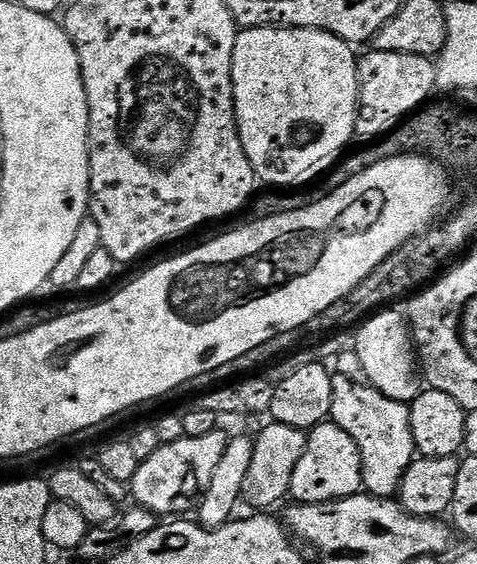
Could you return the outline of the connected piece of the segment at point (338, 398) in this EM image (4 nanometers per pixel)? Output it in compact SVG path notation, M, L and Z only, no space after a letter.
M334 373L331 420L343 428L359 448L364 493L392 499L400 491L403 476L415 457L409 406L383 396L368 384L360 386L347 380L347 376Z

